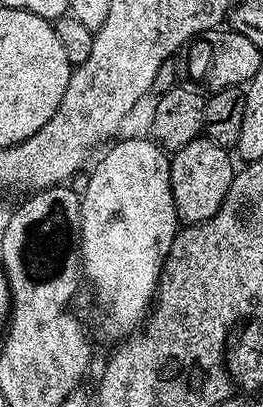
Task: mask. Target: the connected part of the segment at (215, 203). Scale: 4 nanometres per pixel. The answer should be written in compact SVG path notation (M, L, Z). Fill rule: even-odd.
M198 138L187 142L169 161L171 174L171 194L175 198L177 219L182 225L198 224L215 214L227 198L227 190L235 175L234 157L230 149L221 148L214 140ZM231 156L231 157L229 157Z

